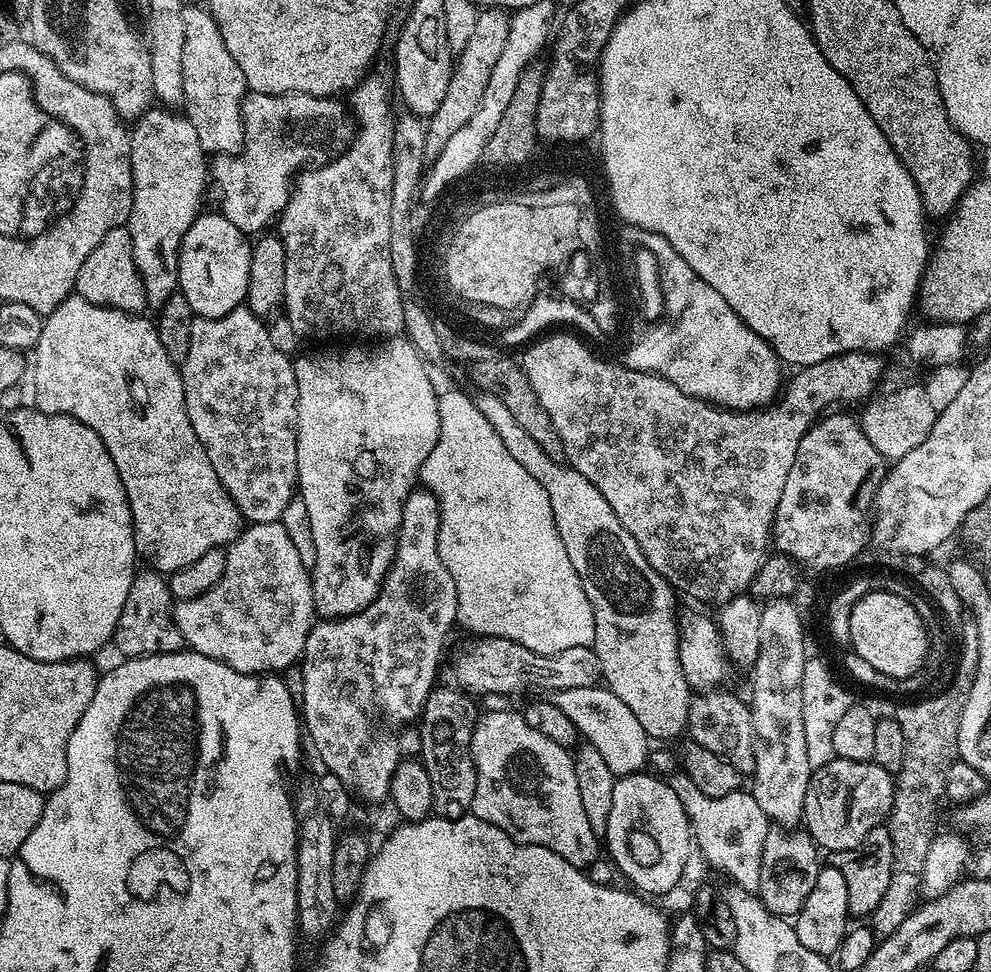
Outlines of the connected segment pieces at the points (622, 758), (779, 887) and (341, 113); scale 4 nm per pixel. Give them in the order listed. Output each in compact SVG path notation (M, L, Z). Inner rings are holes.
M607 686L560 689L552 692L550 699L558 706L558 710L562 710L562 714L566 714L566 718L570 718L570 722L574 722L577 733L592 744L602 758L606 758L606 766L610 766L614 777L629 776L641 771L649 763L650 737L642 730L642 726L638 726L638 718L634 718L634 714Z
M783 826L769 827L762 850L760 885L758 887L760 901L775 916L795 917L806 900L806 894L814 884L814 878L820 872L821 861L816 861L818 849L812 837L804 830L789 830Z
M253 92L245 95L240 114L244 118L244 147L236 155L220 154L215 157L216 165L210 168L211 183L216 183L220 191L219 211L238 230L245 234L260 234L268 223L275 221L283 212L288 193L294 183L294 177L309 165L319 166L325 161L331 162L342 152L348 151L350 143L350 112L339 104L336 98L317 98L301 92L292 92L288 96L267 96Z

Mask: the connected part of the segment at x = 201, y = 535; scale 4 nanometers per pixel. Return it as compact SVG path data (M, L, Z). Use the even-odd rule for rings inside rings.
M70 294L56 305L51 312L43 317L41 333L37 336L37 342L30 348L26 359L22 364L22 371L18 381L20 388L20 400L25 409L33 412L44 412L48 416L73 416L78 422L90 426L94 434L100 436L116 470L118 478L124 487L124 494L128 499L128 510L132 515L132 538L136 543L136 551L141 557L149 560L151 567L161 574L171 574L186 566L193 564L204 552L223 549L232 543L242 531L242 517L236 509L236 503L232 501L227 490L221 486L220 479L214 474L210 462L205 458L203 451L196 443L196 436L192 433L190 420L184 409L184 387L180 381L180 369L168 356L162 346L162 342L156 333L156 325L151 319L143 320L140 314L122 312L113 308L103 308L97 304L91 304L81 296Z

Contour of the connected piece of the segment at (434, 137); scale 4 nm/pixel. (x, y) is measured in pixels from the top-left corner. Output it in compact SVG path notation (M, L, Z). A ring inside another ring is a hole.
M485 7L479 11L464 47L455 55L445 97L425 125L426 145L423 146L423 152L427 161L431 162L438 157L452 134L462 128L480 108L493 66L502 56L510 31L510 19L505 9Z

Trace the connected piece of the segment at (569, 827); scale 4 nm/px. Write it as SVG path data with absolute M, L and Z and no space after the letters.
M488 712L477 719L470 755L474 769L471 815L498 826L498 830L505 832L517 844L537 844L554 850L554 854L566 858L566 862L581 870L587 869L598 859L602 844L586 818L586 810L582 810L582 797L578 795L578 782L574 779L574 766L569 749L558 742L550 742L550 738L546 738L546 734L538 734L538 730L530 730L523 715Z

